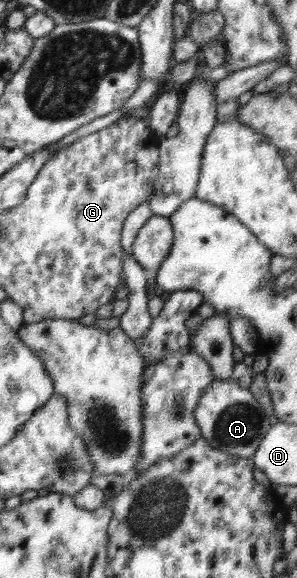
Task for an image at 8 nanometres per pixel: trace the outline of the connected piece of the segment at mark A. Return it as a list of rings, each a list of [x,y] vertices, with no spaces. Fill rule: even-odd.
[[[214,380],[202,394],[194,410],[194,417],[203,437],[209,446],[216,447],[225,454],[251,458],[262,438],[273,426],[261,404],[249,389],[238,385],[235,380]]]

